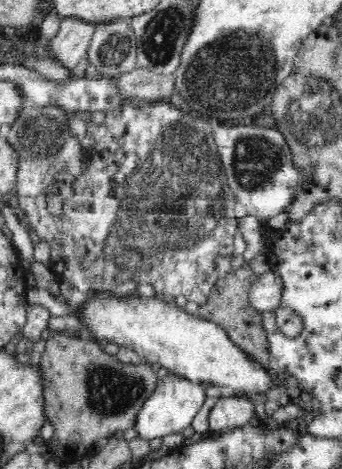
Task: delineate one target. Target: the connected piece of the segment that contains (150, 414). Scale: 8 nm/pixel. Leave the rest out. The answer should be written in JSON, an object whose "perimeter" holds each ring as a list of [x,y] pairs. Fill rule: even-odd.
{"perimeter":[[[169,372],[168,376],[158,380],[155,392],[149,400],[143,404],[142,410],[137,414],[135,432],[144,440],[151,441],[155,438],[164,438],[168,434],[175,434],[187,428],[193,422],[193,418],[203,402],[207,398],[204,383],[191,382],[191,379]]]}

